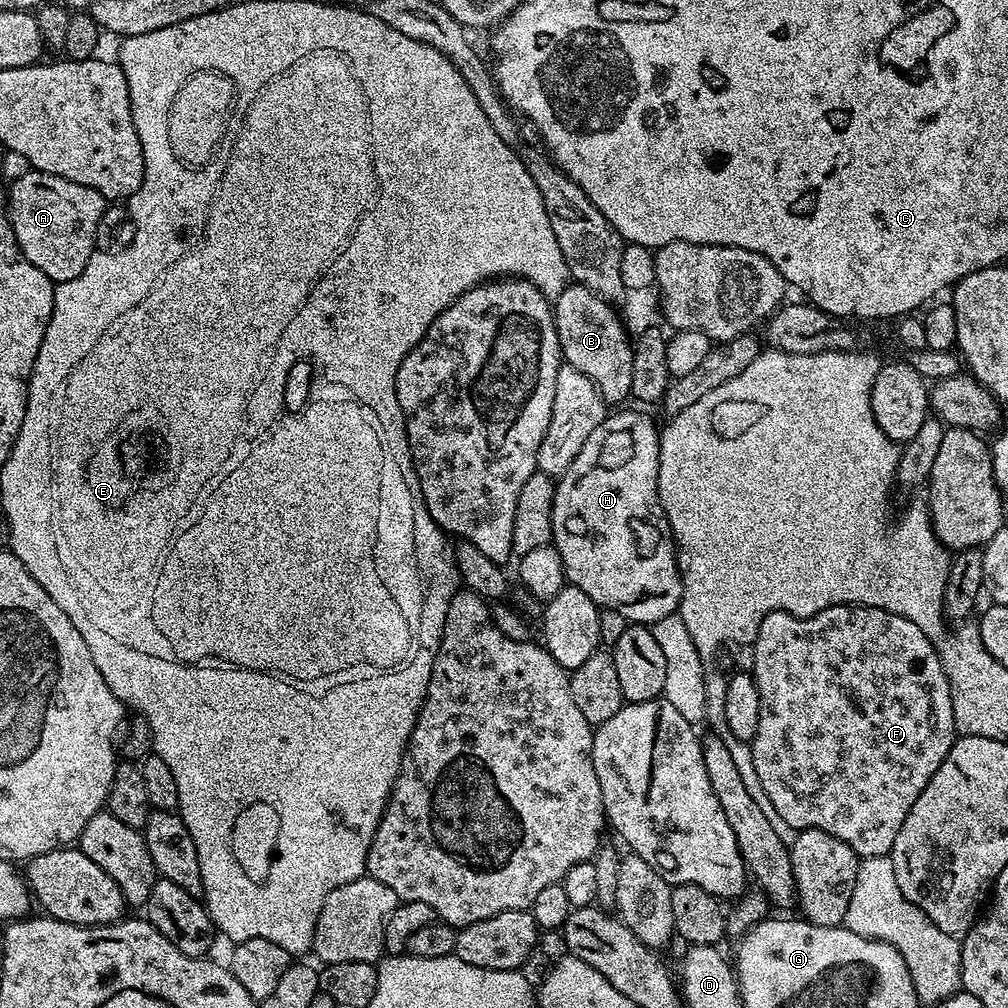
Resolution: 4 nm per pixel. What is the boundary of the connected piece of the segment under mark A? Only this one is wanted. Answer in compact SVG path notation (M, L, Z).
M35 170L11 181L9 188L8 220L22 254L56 284L78 278L98 248L96 231L106 207L104 196L90 186Z

